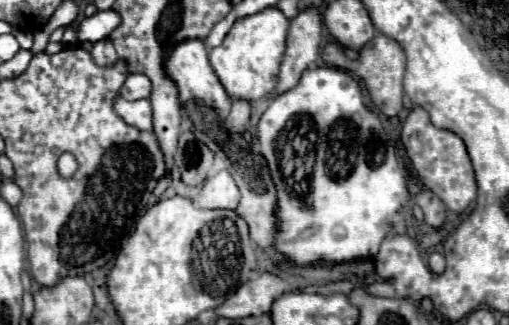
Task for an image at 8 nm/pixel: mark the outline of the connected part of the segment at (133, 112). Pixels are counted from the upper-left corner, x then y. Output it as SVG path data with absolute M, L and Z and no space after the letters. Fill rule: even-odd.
M120 95L114 99L114 111L132 127L140 131L152 131L152 107L148 99L126 101Z

